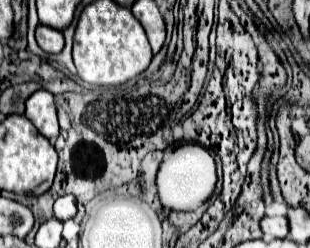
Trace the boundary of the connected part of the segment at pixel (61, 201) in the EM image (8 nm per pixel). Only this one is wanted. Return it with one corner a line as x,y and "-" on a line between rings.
63,195
55,201
55,217
59,221
67,221
71,217
75,217
77,213
77,201
73,199
73,195

